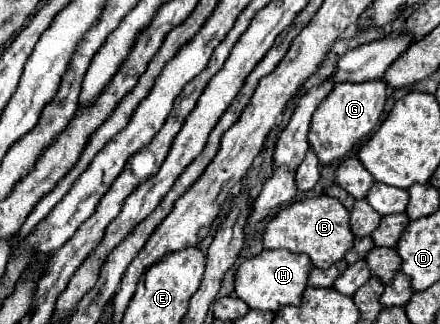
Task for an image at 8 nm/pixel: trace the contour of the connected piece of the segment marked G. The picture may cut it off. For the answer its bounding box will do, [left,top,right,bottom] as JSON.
[307,79,387,167]

